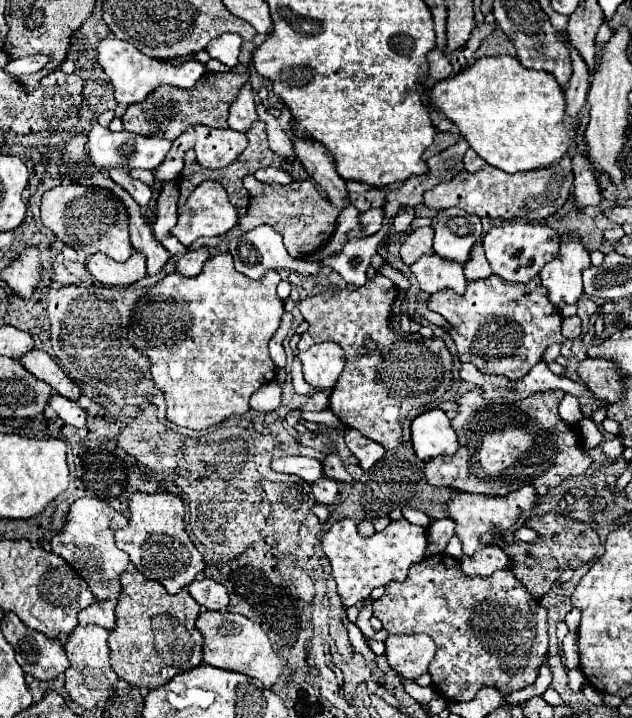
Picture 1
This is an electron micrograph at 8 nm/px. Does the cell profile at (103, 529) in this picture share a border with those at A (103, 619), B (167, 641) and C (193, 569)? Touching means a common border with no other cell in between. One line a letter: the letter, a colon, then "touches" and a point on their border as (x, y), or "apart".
A: touches (106, 599)
B: touches (120, 582)
C: touches (117, 545)

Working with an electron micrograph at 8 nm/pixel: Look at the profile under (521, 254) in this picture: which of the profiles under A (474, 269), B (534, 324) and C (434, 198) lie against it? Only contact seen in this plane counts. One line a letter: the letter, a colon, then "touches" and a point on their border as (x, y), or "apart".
A: touches (486, 258)
B: touches (514, 282)
C: touches (535, 221)

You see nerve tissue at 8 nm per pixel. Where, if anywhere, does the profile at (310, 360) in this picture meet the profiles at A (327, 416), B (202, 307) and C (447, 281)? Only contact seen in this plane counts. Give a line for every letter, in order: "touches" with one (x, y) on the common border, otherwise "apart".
A: apart
B: apart
C: apart

